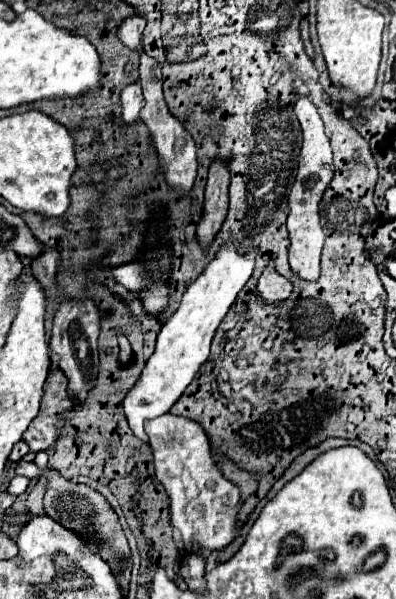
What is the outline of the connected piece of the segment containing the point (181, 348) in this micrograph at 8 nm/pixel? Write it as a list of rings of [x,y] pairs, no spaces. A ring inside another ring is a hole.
[[[227,240],[215,258],[203,268],[203,272],[197,276],[193,284],[187,286],[179,308],[175,314],[163,324],[161,332],[157,334],[157,346],[153,356],[147,360],[137,386],[131,388],[131,392],[123,400],[125,416],[129,420],[129,428],[137,438],[147,442],[147,434],[143,430],[143,420],[157,418],[177,402],[177,398],[183,394],[183,390],[191,384],[193,376],[201,368],[201,364],[209,358],[209,346],[211,340],[223,322],[225,314],[229,312],[231,304],[235,302],[237,294],[245,286],[245,282],[251,278],[253,272],[253,258],[257,254],[257,248],[251,248],[249,252],[241,254],[233,240]]]

